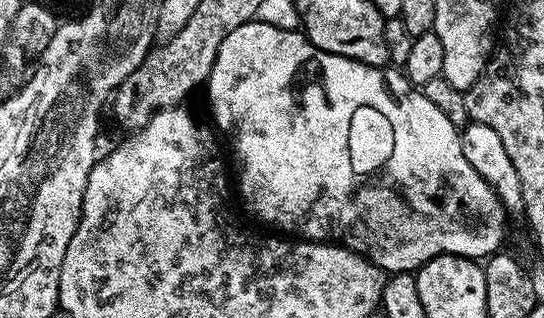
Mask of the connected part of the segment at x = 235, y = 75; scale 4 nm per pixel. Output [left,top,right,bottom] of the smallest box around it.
[205,18,509,274]

